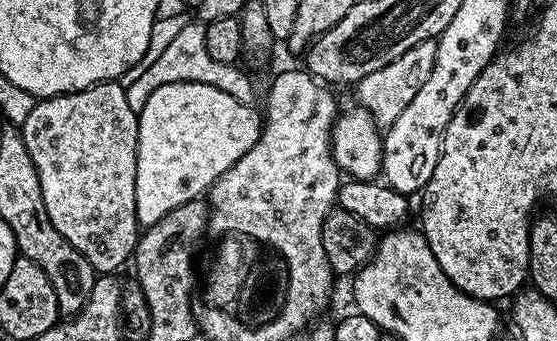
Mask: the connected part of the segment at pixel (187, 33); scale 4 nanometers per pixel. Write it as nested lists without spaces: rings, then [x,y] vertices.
[[[199,21],[194,22],[185,24],[166,43],[157,57],[142,66],[135,75],[138,76],[133,78],[131,83],[126,84],[127,103],[130,104],[132,110],[140,112],[147,103],[148,96],[156,88],[175,82],[207,83],[227,92],[229,96],[244,105],[253,105],[256,102],[255,89],[248,75],[240,70],[240,66],[216,62],[207,52],[204,24]]]

